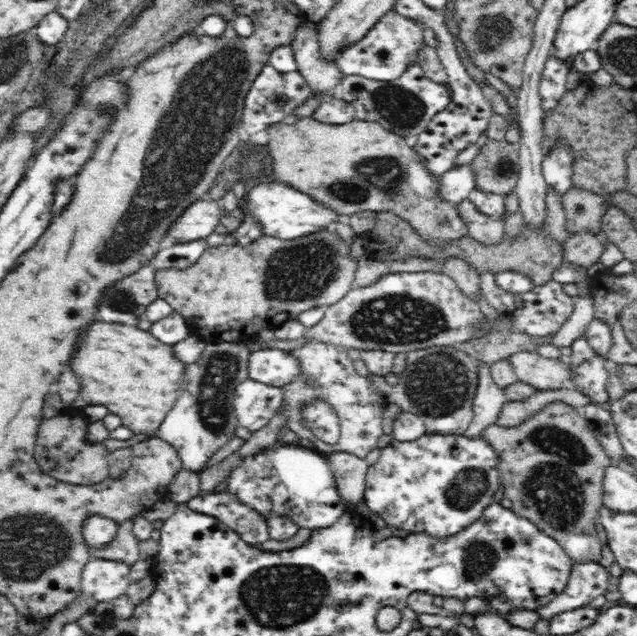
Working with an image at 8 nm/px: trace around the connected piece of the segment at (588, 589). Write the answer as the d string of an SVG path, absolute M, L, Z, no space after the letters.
M577 561L564 593L535 613L543 620L551 620L553 615L587 607L593 599L608 593L609 577L608 569L600 564Z

